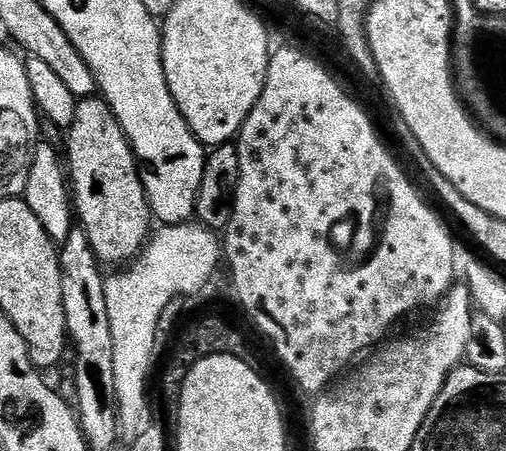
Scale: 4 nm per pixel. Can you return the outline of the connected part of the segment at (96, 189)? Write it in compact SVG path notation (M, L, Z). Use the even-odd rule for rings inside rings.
M101 96L79 99L77 116L73 116L73 124L66 131L65 142L66 138L65 162L69 167L69 184L73 189L73 206L77 211L78 223L88 234L89 244L104 267L126 267L138 258L153 233L153 215L147 204L147 194L143 191L143 176L135 151L132 150L117 116Z

